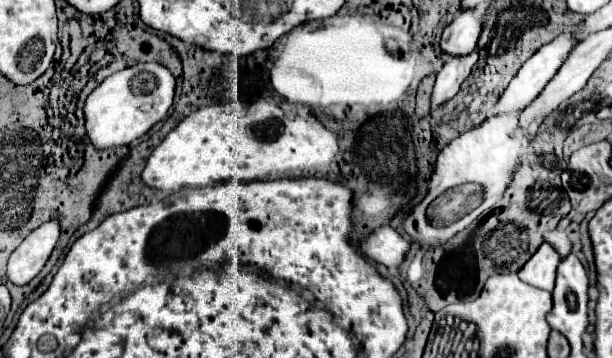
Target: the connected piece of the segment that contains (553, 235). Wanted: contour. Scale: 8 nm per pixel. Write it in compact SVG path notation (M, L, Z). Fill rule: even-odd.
M561 220L555 230L545 232L545 236L543 236L545 242L549 242L549 244L557 250L557 254L563 256L563 258L571 252L571 242L569 242L569 238L567 238L567 234L565 234L565 228L569 226L569 222L571 222L571 220Z

